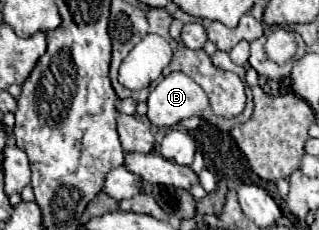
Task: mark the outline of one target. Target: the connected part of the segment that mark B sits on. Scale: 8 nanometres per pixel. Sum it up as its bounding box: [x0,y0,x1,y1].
[147,72,253,132]

